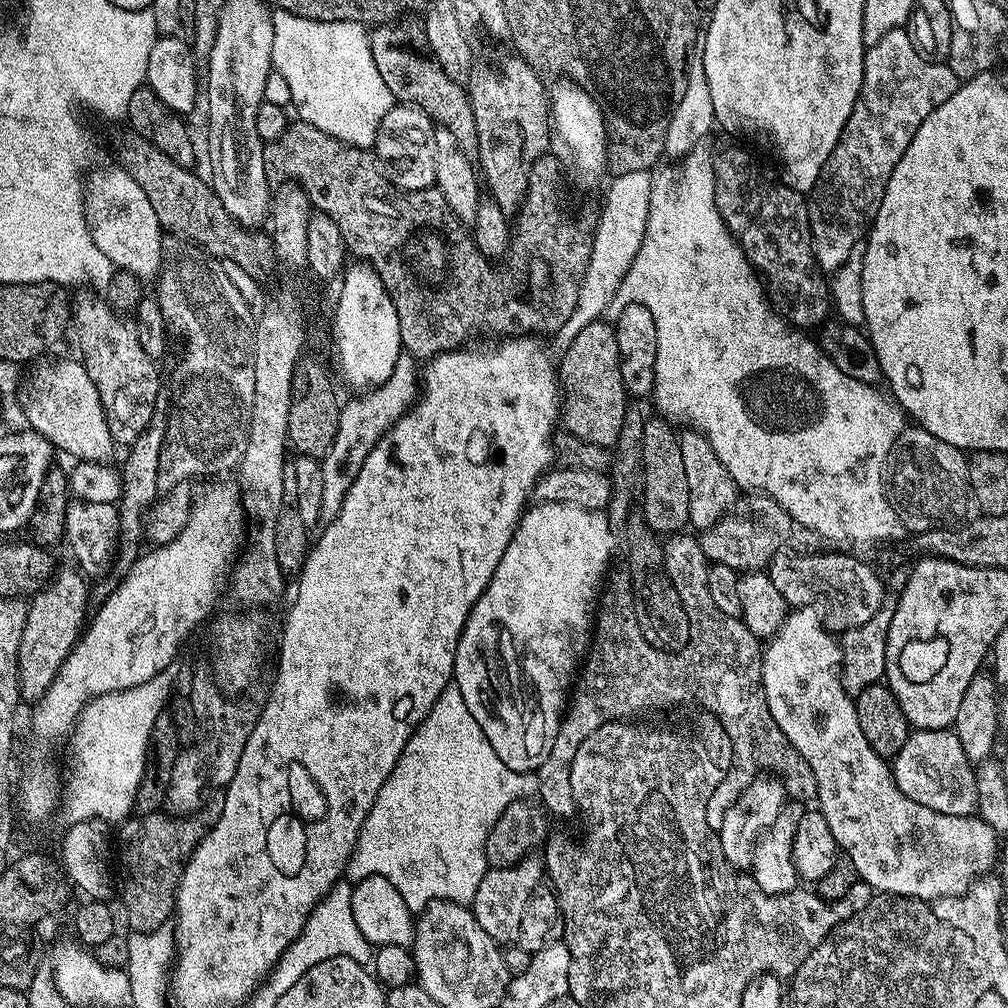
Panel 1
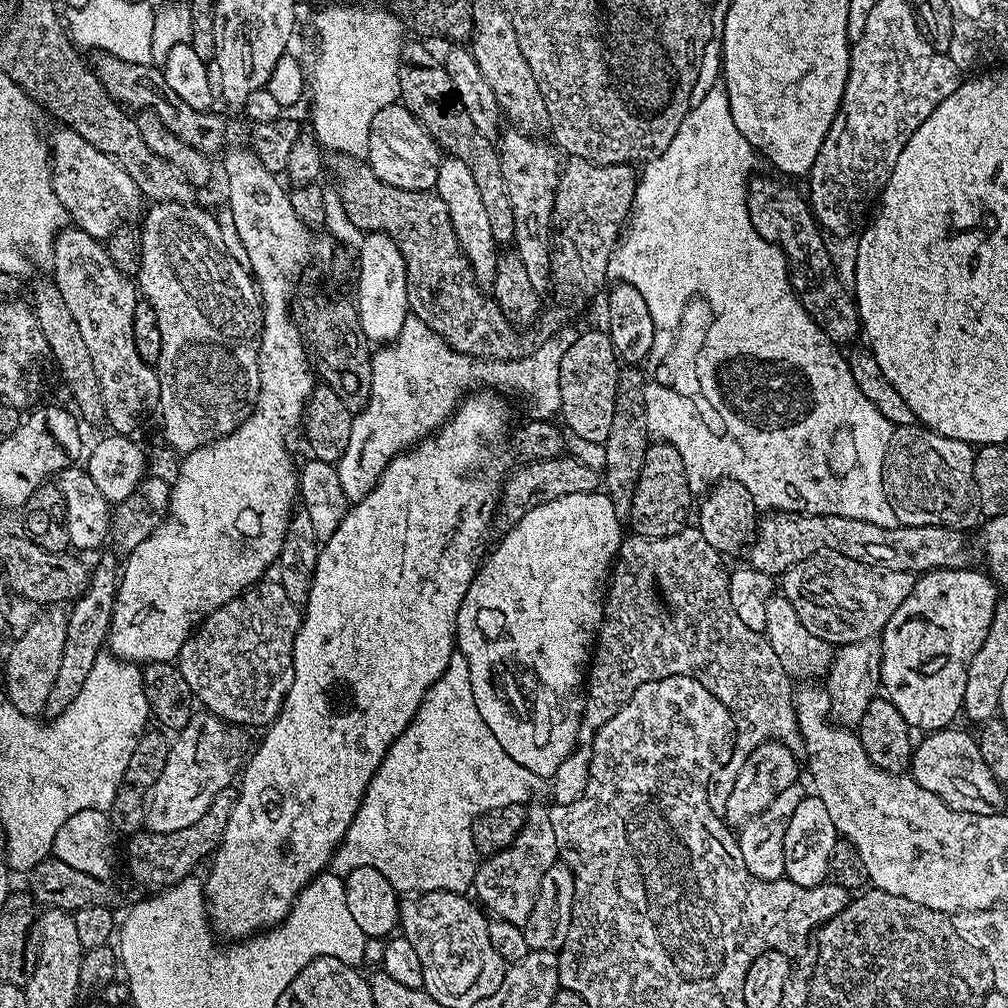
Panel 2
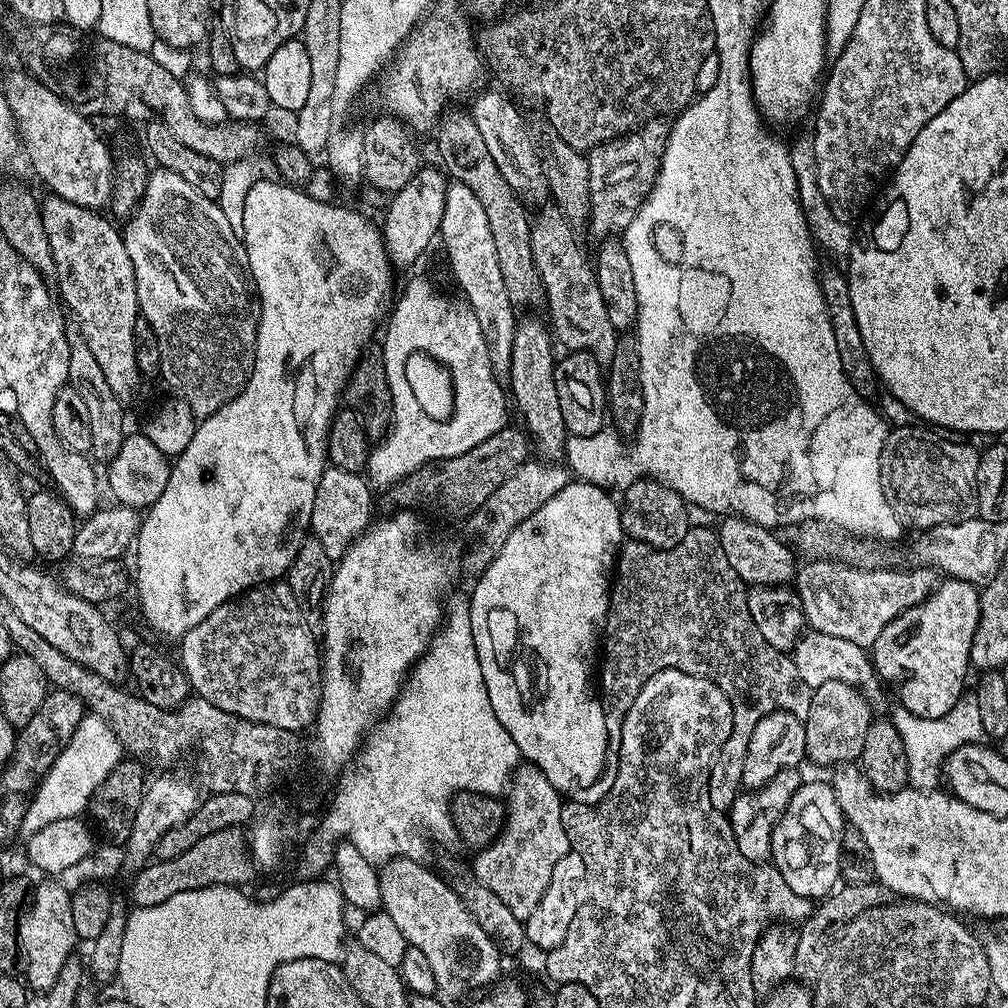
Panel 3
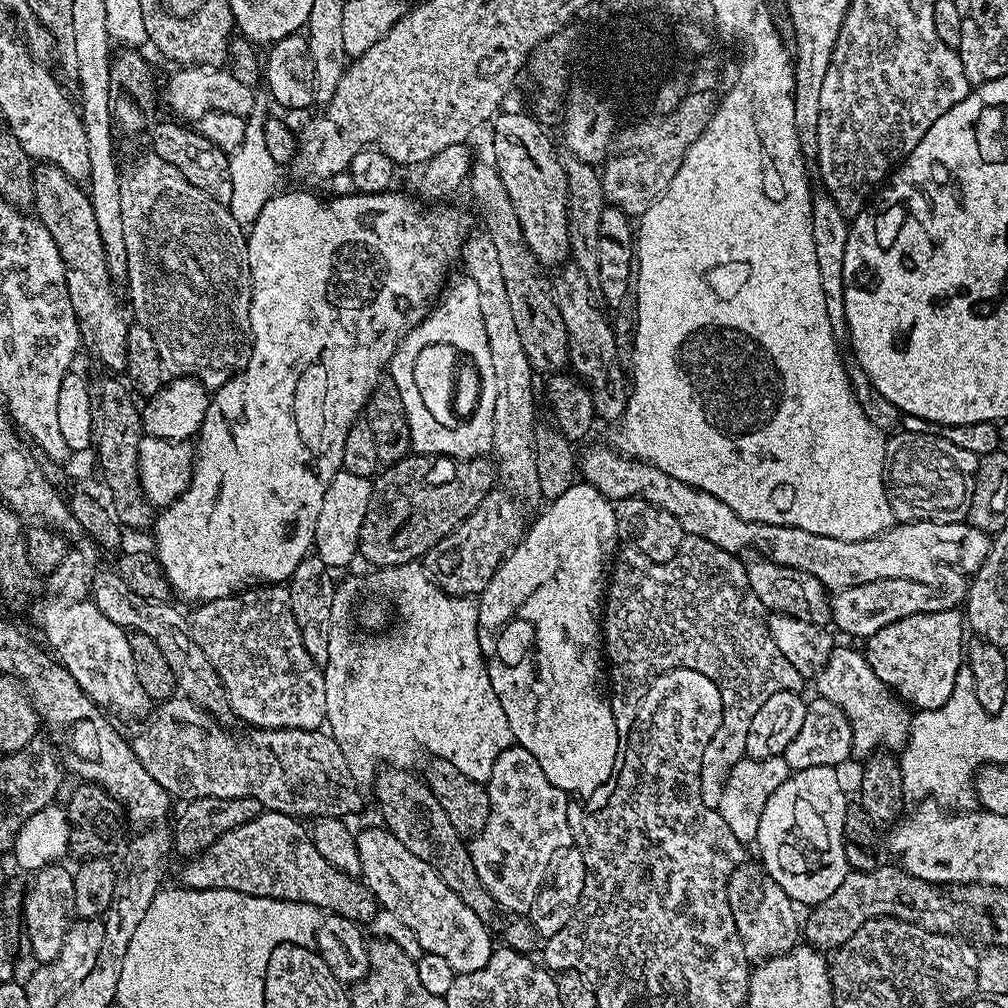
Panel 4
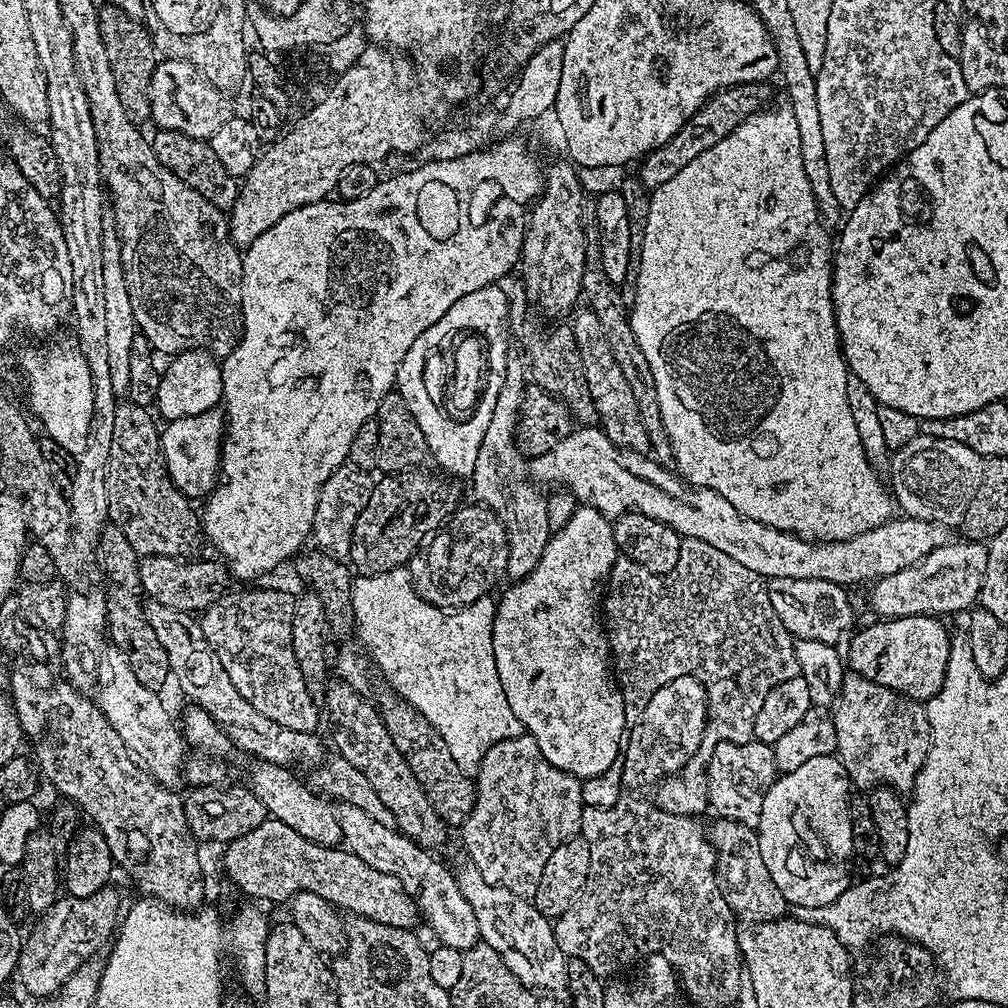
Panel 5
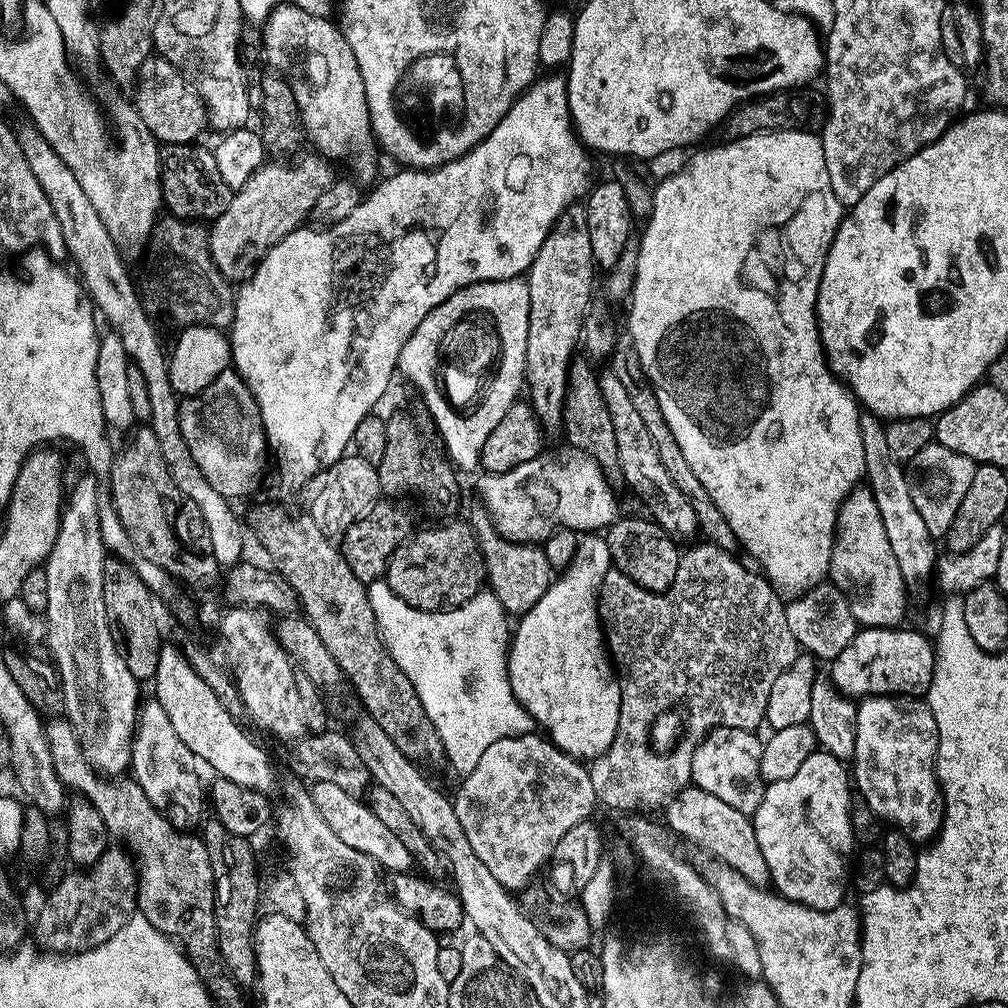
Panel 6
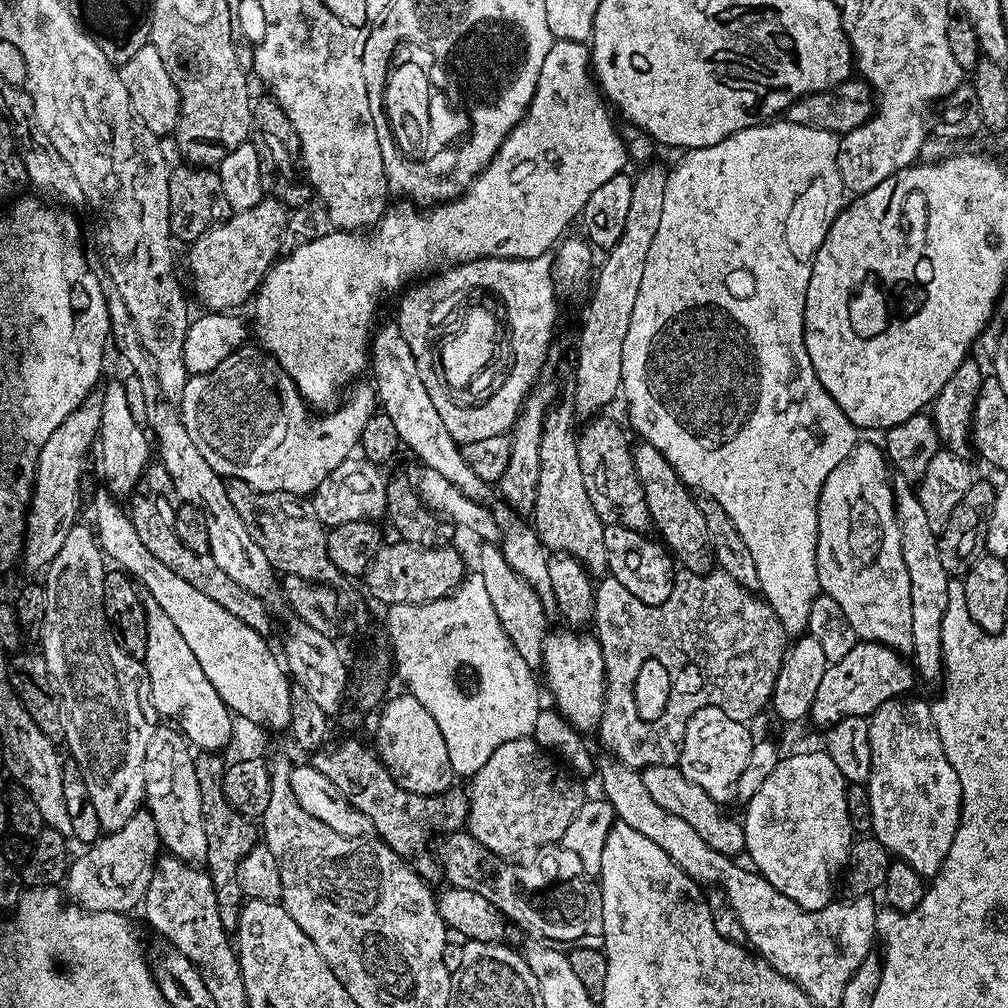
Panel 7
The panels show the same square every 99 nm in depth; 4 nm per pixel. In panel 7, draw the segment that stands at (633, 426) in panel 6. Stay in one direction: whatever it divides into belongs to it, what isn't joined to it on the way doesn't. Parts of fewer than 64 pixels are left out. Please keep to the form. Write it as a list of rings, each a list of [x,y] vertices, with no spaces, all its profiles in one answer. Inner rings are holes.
[[[643,442],[637,445],[632,448],[634,467],[642,482],[642,490],[646,494],[646,506],[650,510],[655,531],[660,531],[659,539],[663,541],[668,551],[672,553],[675,563],[685,573],[713,571],[711,536],[707,533],[706,520],[696,504],[697,497],[693,495],[687,484],[680,481],[674,466],[670,466],[670,462],[666,462],[666,458],[658,450],[654,450],[654,446]]]

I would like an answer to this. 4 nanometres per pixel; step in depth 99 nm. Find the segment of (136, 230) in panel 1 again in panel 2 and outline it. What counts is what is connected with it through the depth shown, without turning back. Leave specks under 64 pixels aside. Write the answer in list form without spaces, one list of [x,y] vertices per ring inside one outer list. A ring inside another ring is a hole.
[[[67,126],[57,127],[57,132],[50,136],[50,159],[52,161],[52,185],[58,202],[62,202],[71,223],[81,228],[86,234],[101,242],[107,241],[117,231],[124,220],[124,215],[138,201],[136,183],[102,150],[90,146],[82,134]]]

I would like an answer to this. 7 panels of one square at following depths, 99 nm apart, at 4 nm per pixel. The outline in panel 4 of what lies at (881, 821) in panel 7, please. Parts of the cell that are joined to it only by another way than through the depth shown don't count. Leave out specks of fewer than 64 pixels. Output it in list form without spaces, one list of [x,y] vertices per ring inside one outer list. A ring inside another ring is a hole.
[[[833,647],[826,666],[816,673],[814,683],[823,699],[834,702],[846,714],[852,731],[853,757],[867,758],[881,746],[888,750],[900,750],[908,743],[913,713],[909,705],[893,694],[884,685],[882,678],[874,674],[874,670],[870,670],[870,662],[863,651]]]

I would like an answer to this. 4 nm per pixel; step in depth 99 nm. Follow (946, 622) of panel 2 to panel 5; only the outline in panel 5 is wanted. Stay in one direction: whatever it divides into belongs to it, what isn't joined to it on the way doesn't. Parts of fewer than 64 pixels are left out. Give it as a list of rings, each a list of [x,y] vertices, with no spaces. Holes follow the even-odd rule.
[[[903,616],[897,620],[880,618],[875,622],[877,624],[862,629],[856,637],[853,635],[847,641],[847,644],[849,643],[848,652],[846,648],[847,667],[862,678],[878,686],[886,686],[910,700],[927,702],[931,696],[938,694],[938,690],[942,690],[942,682],[946,676],[946,662],[952,645],[952,636],[944,629],[945,621],[935,616]]]

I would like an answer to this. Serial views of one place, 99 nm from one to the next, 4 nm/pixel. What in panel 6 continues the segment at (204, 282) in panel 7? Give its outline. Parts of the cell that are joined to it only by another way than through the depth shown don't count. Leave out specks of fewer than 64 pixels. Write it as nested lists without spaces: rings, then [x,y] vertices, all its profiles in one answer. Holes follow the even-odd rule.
[[[319,154],[311,155],[301,155],[296,158],[301,160],[293,164],[265,162],[246,186],[235,189],[230,206],[222,210],[220,217],[211,221],[208,234],[210,254],[225,278],[233,282],[247,280],[275,244],[309,219],[313,206],[322,194],[326,194],[334,179],[333,165]]]

